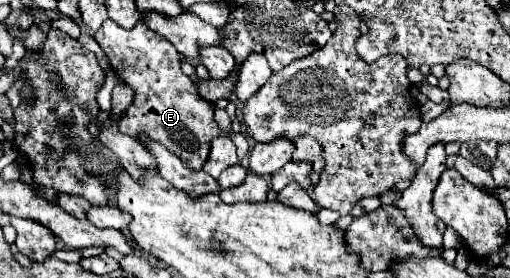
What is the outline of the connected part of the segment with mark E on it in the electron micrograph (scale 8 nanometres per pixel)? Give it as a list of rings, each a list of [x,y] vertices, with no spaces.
[[[112,19],[102,23],[102,27],[94,33],[94,39],[108,55],[114,73],[136,91],[136,99],[120,119],[120,131],[136,137],[136,133],[144,129],[148,137],[160,141],[192,171],[200,171],[208,157],[210,141],[224,133],[214,121],[214,105],[204,101],[190,77],[182,73],[182,59],[176,47],[168,39],[150,31],[144,23],[136,23],[134,29],[126,31]]]

